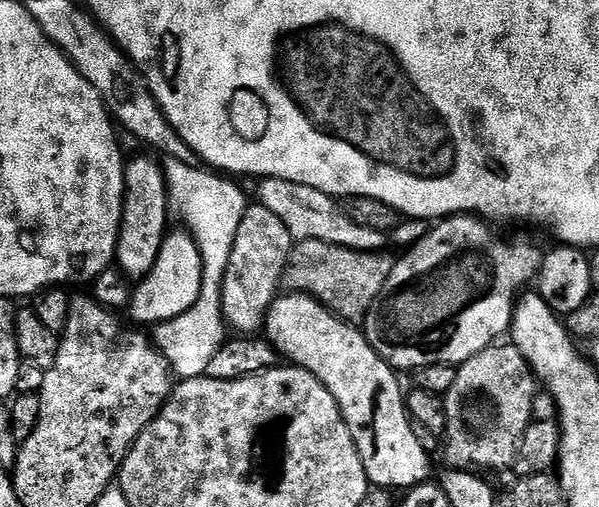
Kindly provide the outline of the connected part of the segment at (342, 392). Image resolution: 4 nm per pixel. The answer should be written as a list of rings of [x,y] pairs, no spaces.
[[[278,294],[265,314],[263,335],[277,350],[282,360],[314,375],[331,393],[331,397],[335,397],[341,416],[351,429],[351,437],[355,441],[370,484],[373,487],[389,489],[393,484],[393,447],[405,447],[405,423],[410,419],[407,395],[404,390],[401,392],[401,383],[397,380],[398,372],[390,367],[389,362],[381,359],[379,353],[375,353],[373,346],[354,324],[344,323],[337,315],[332,315],[318,299],[313,299],[310,295]]]

